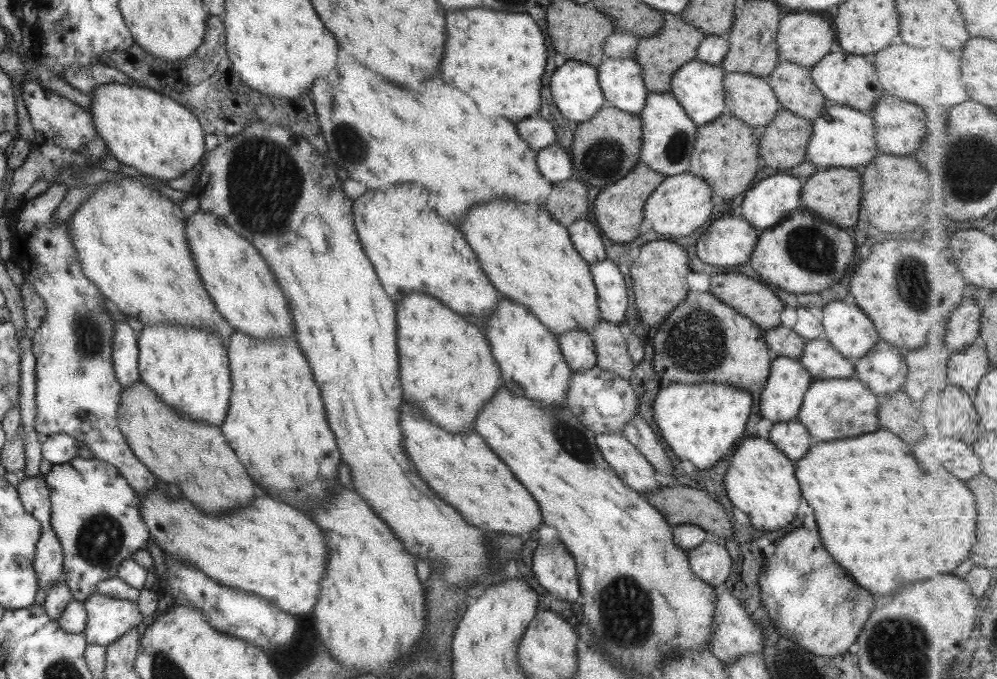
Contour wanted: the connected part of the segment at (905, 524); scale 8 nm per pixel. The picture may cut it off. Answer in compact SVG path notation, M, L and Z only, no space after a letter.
M887 430L845 440L821 442L817 446L811 444L807 454L793 466L801 494L813 508L825 550L841 568L853 576L861 588L869 592L887 594L905 582L955 572L959 564L969 558L969 552L977 542L977 520L980 519L977 514L977 498L967 488L967 484L959 478L953 480L963 486L957 496L965 498L945 498L949 496L949 490L957 488L951 486L949 480L945 480L941 474L933 476L923 472L923 468L919 468L913 460L911 450Z

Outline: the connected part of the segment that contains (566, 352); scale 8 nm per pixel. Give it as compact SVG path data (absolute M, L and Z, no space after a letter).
M571 328L556 335L561 354L571 372L584 372L593 369L595 364L595 347L590 334L581 328Z

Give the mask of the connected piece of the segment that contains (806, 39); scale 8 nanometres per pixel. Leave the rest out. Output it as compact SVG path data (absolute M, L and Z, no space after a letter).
M807 12L787 14L779 20L776 30L778 62L789 60L803 68L811 68L829 52L835 41L833 37L829 22L821 16Z

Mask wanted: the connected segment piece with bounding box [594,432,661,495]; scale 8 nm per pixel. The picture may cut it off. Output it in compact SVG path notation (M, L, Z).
M603 432L595 434L594 441L605 462L623 484L640 495L651 494L661 488L653 477L653 466L622 434Z

